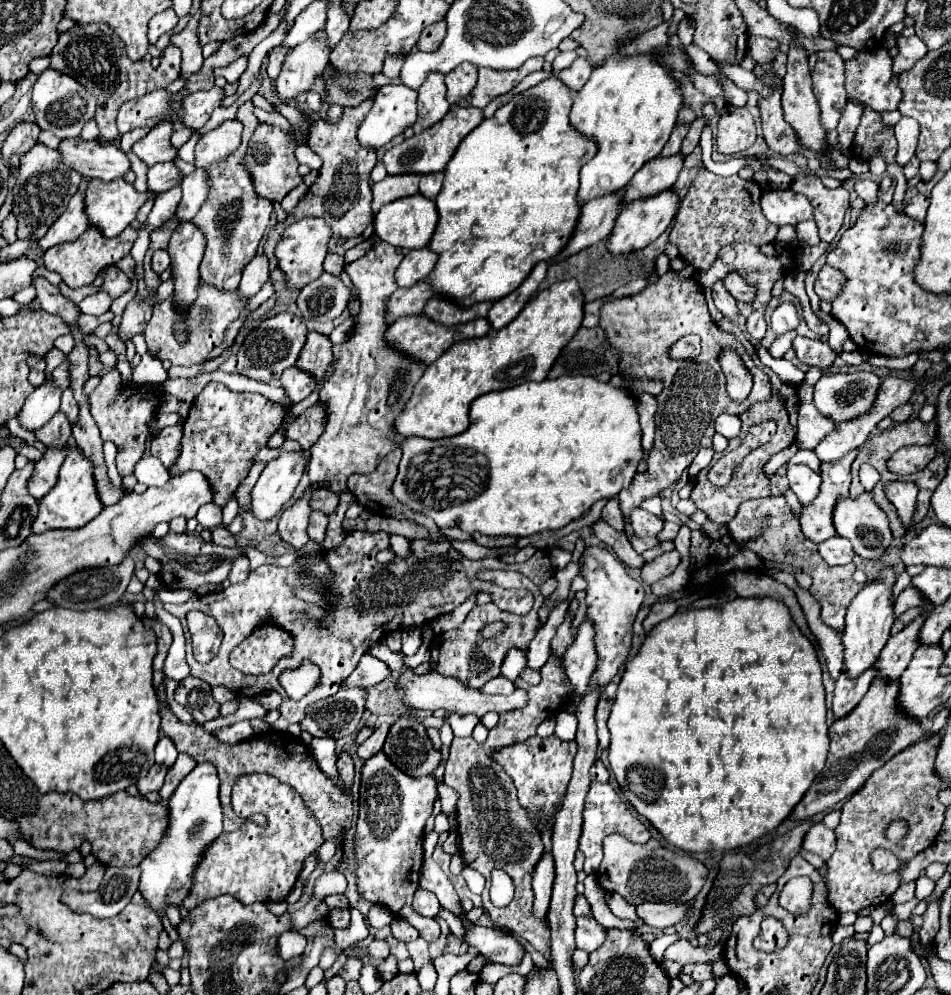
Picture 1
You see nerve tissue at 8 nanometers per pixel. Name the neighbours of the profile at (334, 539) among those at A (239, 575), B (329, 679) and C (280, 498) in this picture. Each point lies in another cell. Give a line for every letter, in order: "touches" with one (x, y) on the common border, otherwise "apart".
A: apart
B: touches (339, 546)
C: apart

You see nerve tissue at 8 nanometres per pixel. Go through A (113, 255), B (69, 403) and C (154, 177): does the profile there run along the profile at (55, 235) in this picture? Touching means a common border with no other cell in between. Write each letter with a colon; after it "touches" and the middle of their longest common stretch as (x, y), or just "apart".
A: touches (66, 242)
B: apart
C: apart

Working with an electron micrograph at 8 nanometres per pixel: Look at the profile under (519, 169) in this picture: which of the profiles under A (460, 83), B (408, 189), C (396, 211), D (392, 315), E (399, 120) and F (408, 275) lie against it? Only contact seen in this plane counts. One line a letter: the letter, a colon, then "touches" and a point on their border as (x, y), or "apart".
A: apart
B: apart
C: touches (437, 222)
D: touches (430, 286)
E: apart
F: touches (435, 261)

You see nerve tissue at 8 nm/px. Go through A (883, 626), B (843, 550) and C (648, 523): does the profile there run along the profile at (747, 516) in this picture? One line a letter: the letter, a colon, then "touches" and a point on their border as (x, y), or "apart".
A: touches (848, 605)
B: touches (827, 562)
C: apart

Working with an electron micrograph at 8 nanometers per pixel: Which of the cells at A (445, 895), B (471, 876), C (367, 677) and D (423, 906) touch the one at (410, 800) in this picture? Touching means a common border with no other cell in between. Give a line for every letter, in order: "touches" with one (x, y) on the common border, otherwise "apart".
A: touches (420, 872)
B: apart
C: apart
D: touches (415, 910)

